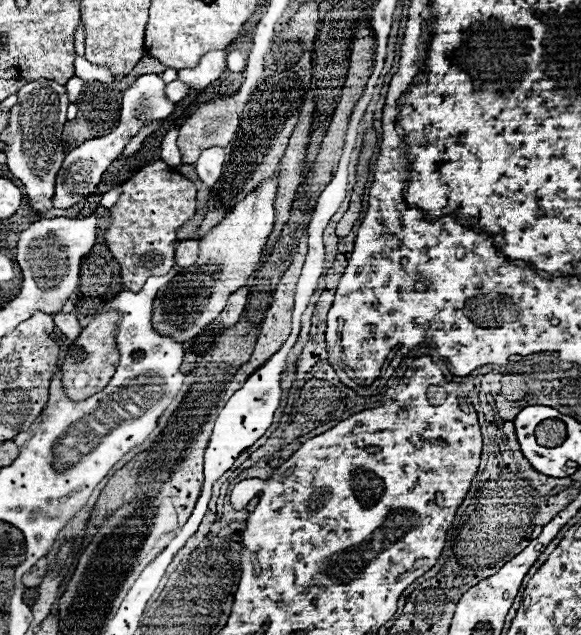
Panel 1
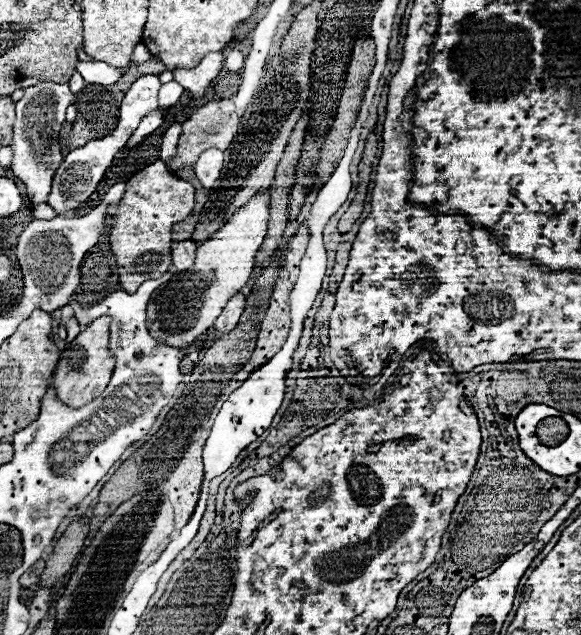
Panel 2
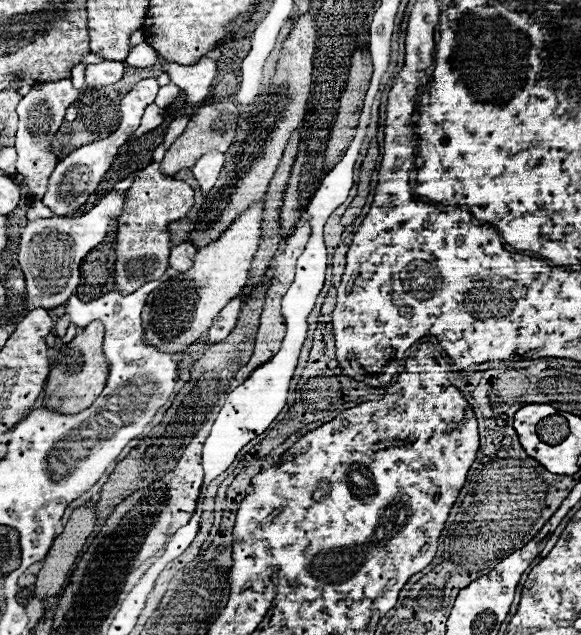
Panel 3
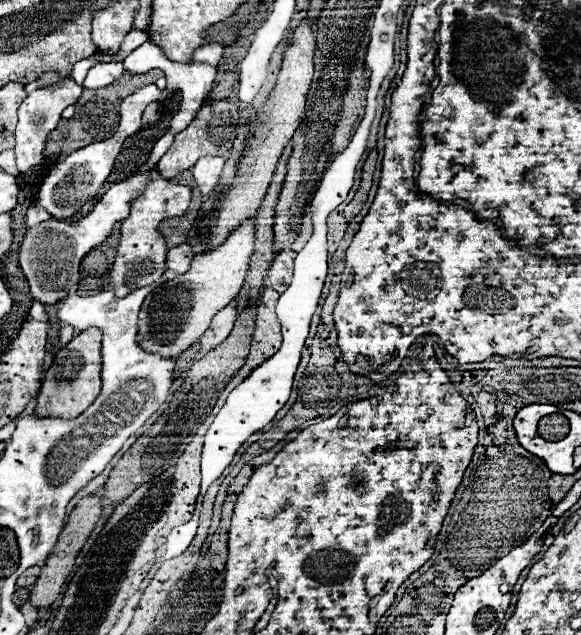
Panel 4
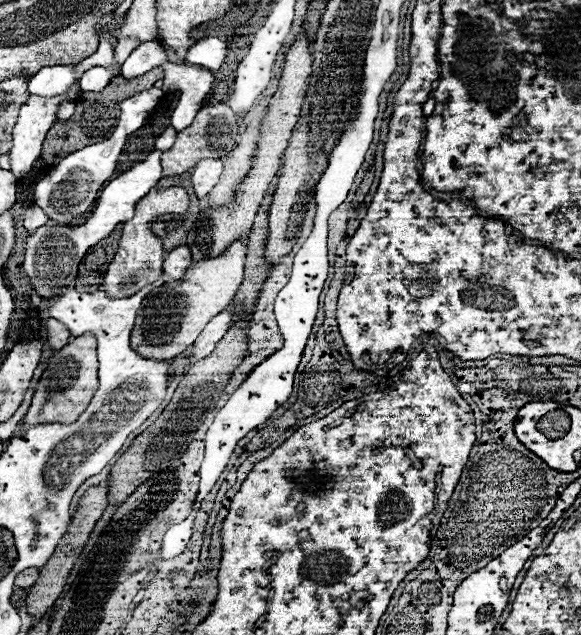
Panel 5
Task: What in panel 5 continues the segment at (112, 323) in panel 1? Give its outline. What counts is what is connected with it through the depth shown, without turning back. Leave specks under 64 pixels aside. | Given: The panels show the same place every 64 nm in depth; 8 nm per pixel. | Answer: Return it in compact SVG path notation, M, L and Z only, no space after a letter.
M84 334L82 338L72 338L62 350L54 352L48 360L48 368L44 370L32 404L22 420L22 430L36 424L72 424L90 404L90 398L98 390L98 360L96 360L96 342L92 334Z

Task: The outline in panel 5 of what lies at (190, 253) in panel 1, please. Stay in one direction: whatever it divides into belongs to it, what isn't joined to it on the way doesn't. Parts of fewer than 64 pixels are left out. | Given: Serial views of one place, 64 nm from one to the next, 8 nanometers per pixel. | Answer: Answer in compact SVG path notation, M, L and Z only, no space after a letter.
M178 246L170 252L166 252L162 268L170 280L178 280L190 268L190 264L192 264L192 254L190 254L188 246Z

